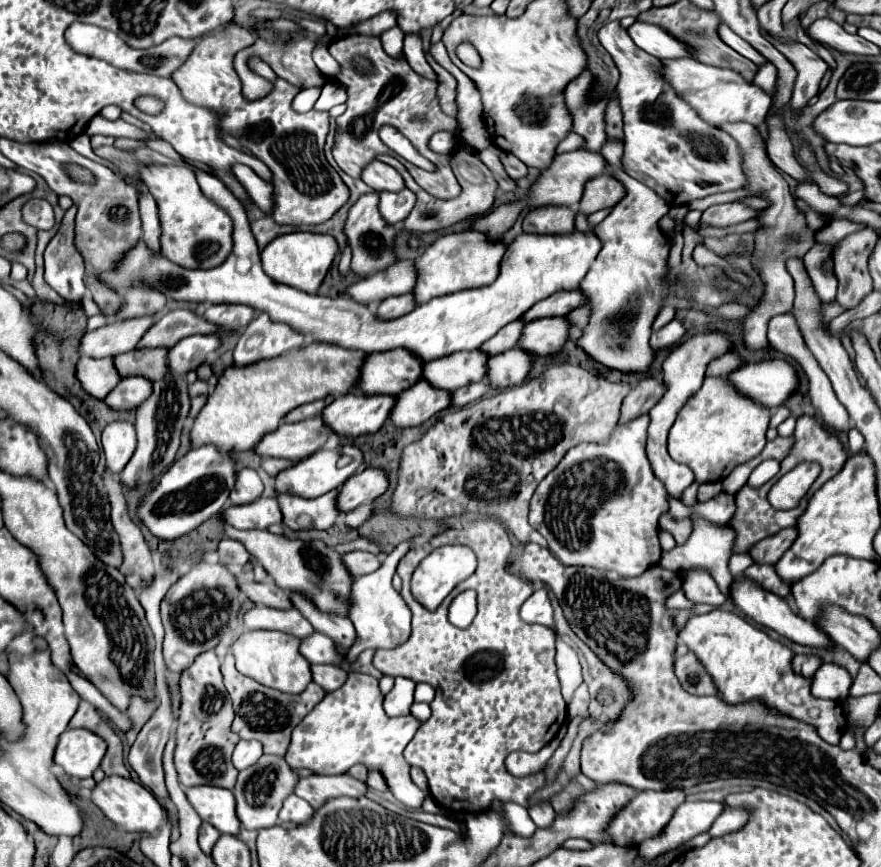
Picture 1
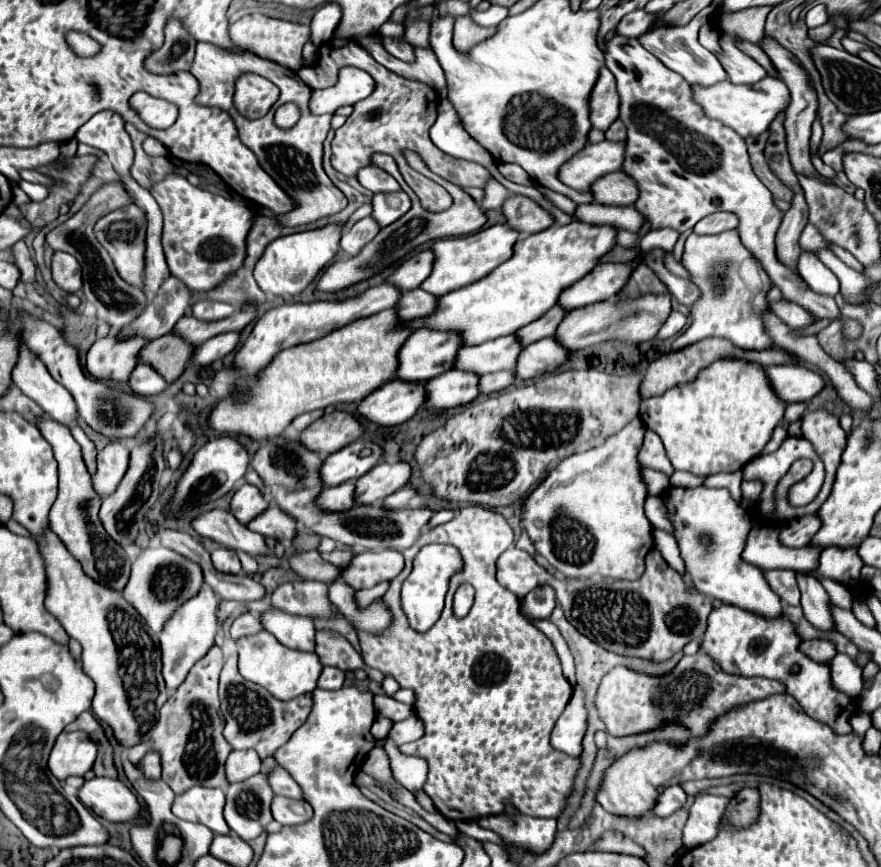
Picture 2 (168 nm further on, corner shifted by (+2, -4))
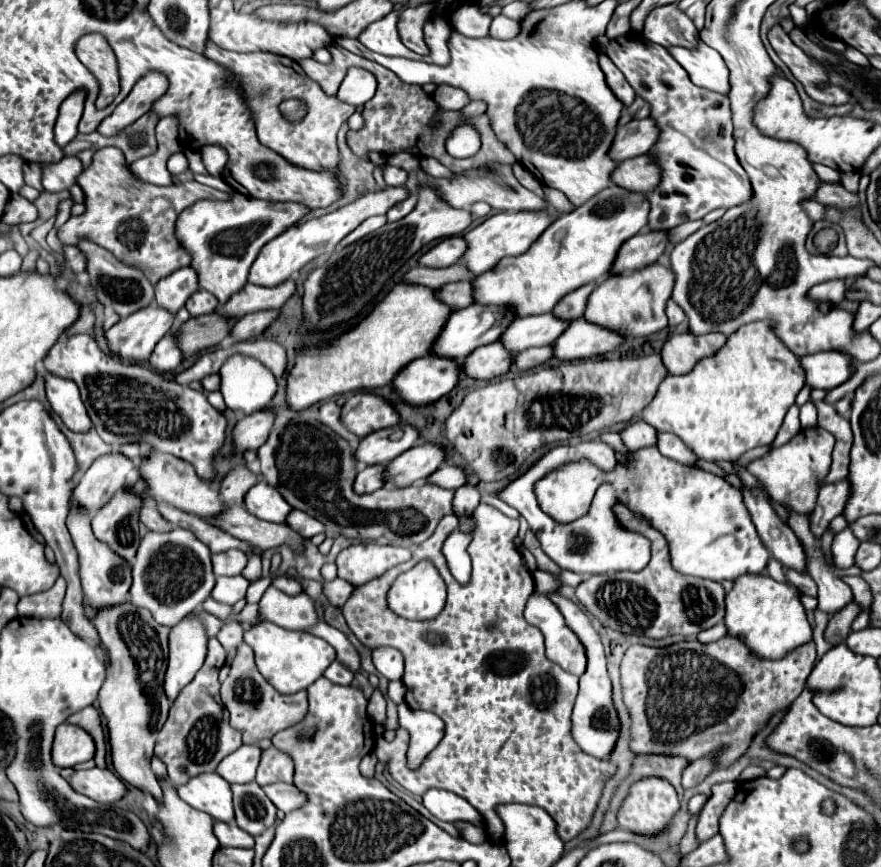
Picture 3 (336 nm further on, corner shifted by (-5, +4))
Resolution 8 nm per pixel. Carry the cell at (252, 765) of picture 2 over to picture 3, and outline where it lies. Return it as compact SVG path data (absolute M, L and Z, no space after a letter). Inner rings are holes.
M242 745L236 753L224 757L216 773L228 783L250 783L254 781L256 767L260 763L260 753L262 751L258 745Z

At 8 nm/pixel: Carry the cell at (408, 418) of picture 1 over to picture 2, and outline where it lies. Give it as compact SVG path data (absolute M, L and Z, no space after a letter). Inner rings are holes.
M447 371L439 377L433 377L425 383L425 407L427 409L451 409L459 405L471 403L475 397L479 397L477 389L479 377L473 373L461 373L461 371Z

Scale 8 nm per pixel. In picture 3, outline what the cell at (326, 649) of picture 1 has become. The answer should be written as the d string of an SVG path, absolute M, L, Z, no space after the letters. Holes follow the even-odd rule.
M274 585L260 599L260 613L266 621L292 631L306 631L308 625L318 621L316 607L306 593L286 595Z

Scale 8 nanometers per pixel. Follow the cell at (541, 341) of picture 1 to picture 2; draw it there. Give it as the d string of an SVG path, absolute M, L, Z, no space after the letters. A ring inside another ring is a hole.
M643 295L635 301L609 299L605 303L593 303L581 309L569 311L563 321L555 329L555 341L569 351L583 349L587 345L595 345L607 339L621 339L629 343L643 343L657 335L661 325L671 313L671 297L669 295Z

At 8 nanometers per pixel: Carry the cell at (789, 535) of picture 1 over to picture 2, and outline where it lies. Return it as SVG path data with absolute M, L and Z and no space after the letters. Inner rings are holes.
M817 515L787 521L781 527L779 541L781 541L781 545L793 547L793 549L805 547L805 545L809 545L813 533L817 533L817 527L821 527L821 521L817 521Z

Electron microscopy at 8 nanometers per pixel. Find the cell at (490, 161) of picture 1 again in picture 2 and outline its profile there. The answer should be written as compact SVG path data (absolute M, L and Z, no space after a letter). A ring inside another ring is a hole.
M491 177L485 185L485 199L479 205L483 209L499 209L509 195L511 195L511 191L505 185L501 185L495 177Z

